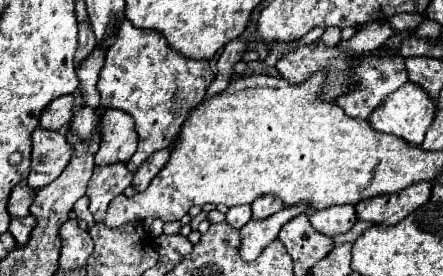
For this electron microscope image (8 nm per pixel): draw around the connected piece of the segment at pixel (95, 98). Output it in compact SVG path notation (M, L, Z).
M96 45L96 49L92 51L92 55L76 69L76 75L80 79L80 91L84 95L84 105L90 107L100 107L100 93L96 89L96 81L98 81L98 73L104 65L104 51L102 47Z

